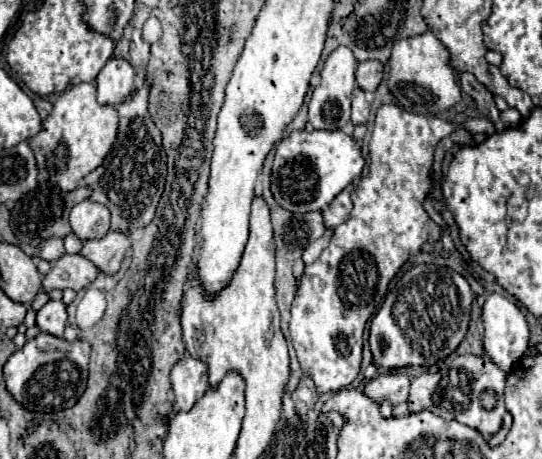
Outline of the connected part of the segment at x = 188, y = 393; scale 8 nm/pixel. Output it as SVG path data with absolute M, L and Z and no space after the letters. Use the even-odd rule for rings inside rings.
M193 357L177 361L171 369L175 407L187 411L209 389L209 367Z

